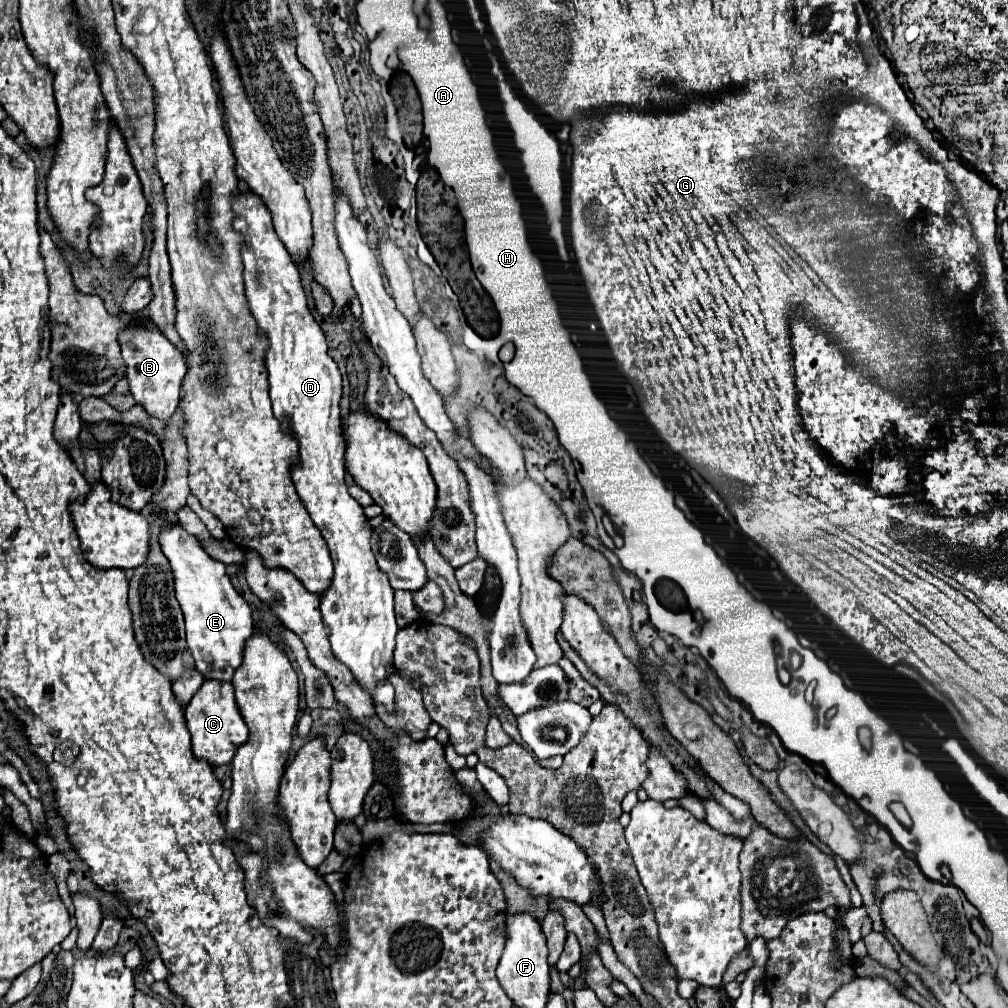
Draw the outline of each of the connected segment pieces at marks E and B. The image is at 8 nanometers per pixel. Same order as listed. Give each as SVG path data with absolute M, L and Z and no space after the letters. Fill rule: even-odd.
M181 524L165 528L159 534L161 550L171 562L175 576L175 594L185 614L187 646L195 658L197 672L207 680L231 682L237 668L243 664L245 642L253 636L251 608L245 598L233 588L225 564L213 560L197 542L195 536L185 532Z
M129 324L125 332L119 336L121 344L121 356L127 366L127 380L131 386L131 394L137 404L141 404L151 416L157 416L161 420L171 418L179 404L179 386L187 374L185 360L181 352L155 328L149 328L149 324Z

